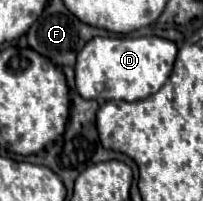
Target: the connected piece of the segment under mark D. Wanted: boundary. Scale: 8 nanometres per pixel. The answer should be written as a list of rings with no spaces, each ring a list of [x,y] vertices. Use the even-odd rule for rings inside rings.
[[[97,36],[91,38],[77,56],[75,84],[83,98],[91,100],[143,100],[157,92],[173,70],[177,46],[171,40],[157,36]]]

